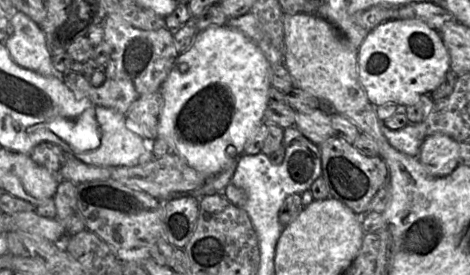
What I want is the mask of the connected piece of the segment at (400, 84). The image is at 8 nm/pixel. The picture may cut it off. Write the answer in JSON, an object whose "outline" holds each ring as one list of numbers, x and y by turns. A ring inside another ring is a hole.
{"outline":[[386,20,366,35,358,49,359,81,369,101,375,107,385,103,395,103,399,108,406,108,415,104,422,95,431,94,439,86,449,69,450,55,440,31,420,20]]}

